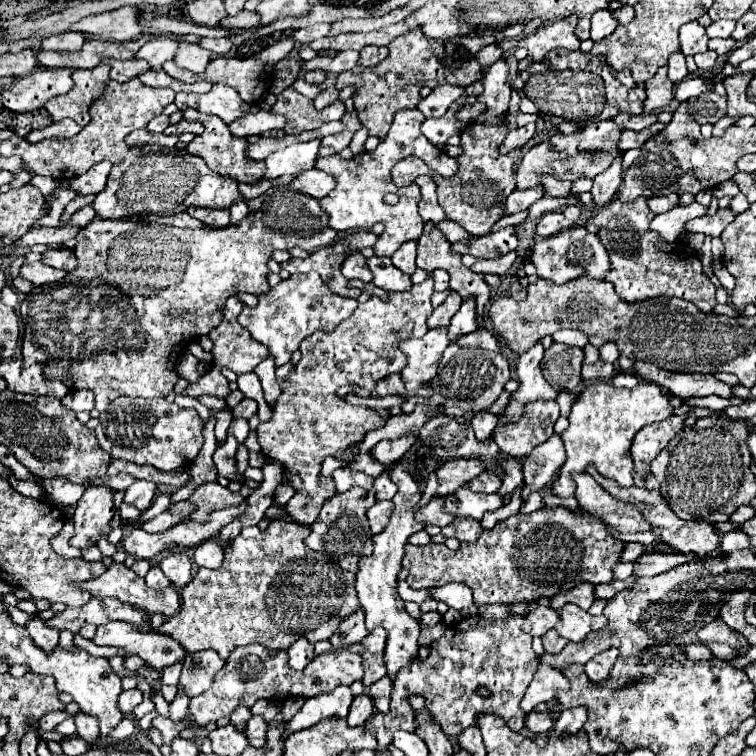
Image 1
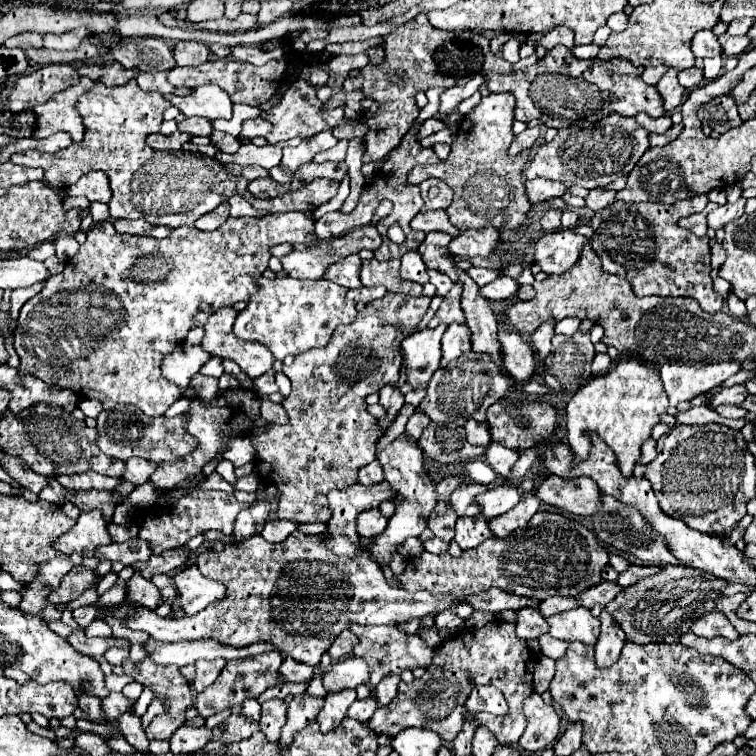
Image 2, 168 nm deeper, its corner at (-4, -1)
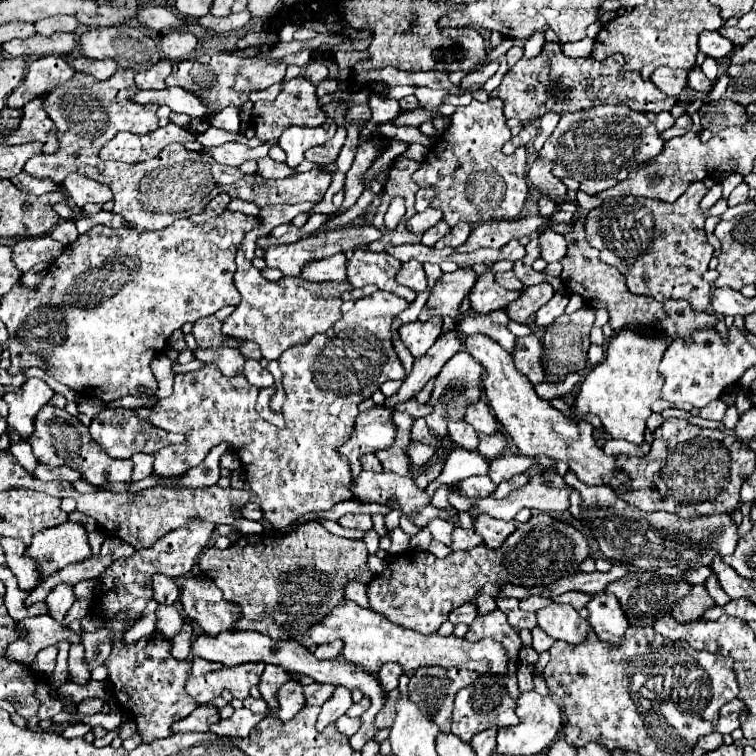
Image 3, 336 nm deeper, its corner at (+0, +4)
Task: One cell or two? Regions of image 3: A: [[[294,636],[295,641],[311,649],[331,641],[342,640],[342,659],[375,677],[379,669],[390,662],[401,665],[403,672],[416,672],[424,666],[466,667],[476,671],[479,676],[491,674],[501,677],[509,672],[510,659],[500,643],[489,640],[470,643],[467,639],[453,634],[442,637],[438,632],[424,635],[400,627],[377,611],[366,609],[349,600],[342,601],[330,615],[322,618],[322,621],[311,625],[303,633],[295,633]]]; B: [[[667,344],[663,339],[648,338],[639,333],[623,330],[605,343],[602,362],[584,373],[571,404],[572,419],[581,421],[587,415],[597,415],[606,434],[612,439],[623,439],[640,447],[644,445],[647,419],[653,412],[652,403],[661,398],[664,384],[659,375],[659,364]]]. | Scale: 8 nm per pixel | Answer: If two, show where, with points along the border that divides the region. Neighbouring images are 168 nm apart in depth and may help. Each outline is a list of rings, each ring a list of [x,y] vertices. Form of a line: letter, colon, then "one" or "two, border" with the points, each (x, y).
A: one
B: one

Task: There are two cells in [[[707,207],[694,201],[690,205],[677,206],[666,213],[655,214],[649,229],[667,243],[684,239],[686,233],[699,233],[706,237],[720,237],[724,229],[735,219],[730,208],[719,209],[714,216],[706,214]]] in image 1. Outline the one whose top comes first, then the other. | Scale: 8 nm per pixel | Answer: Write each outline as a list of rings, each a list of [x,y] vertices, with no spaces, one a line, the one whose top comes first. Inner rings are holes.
[[[697,201],[686,206],[677,206],[666,213],[655,214],[655,217],[650,220],[649,229],[654,230],[667,243],[674,243],[684,239],[685,223],[689,219],[705,215],[706,211],[707,207]]]
[[[730,208],[719,209],[714,216],[708,214],[701,215],[695,219],[689,219],[685,223],[686,233],[699,233],[706,235],[706,237],[720,237],[724,229],[734,221],[735,213],[730,211]]]

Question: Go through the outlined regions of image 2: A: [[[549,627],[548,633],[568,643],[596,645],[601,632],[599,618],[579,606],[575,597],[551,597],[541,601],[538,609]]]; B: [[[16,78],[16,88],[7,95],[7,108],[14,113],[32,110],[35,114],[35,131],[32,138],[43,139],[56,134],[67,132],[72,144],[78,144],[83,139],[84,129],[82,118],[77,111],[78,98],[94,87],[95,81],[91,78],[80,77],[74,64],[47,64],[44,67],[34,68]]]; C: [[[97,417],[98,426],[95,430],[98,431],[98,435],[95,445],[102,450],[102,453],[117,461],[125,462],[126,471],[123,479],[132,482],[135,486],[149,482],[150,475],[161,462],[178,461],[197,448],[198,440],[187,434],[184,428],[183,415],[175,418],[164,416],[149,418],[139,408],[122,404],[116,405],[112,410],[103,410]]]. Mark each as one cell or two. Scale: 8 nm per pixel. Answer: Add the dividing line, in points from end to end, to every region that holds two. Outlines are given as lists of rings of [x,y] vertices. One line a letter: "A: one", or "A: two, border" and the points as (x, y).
A: two, border (577, 607), (571, 607), (544, 618)
B: two, border (81, 77), (73, 85), (69, 85), (54, 93), (43, 103), (36, 104), (31, 109)
C: two, border (126, 462), (132, 456), (139, 456), (150, 459), (157, 464)

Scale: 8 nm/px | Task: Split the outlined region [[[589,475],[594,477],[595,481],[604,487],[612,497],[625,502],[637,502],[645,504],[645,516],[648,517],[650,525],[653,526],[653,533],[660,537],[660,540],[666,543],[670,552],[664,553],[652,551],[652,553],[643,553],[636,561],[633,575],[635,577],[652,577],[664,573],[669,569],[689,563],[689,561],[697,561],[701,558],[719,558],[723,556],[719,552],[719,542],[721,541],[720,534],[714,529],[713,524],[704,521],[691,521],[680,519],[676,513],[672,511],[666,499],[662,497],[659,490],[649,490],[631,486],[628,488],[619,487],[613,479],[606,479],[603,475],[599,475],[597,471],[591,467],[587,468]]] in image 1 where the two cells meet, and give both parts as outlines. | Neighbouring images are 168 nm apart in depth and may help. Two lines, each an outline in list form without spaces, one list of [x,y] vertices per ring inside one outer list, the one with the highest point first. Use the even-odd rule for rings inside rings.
[[[591,467],[587,468],[589,475],[594,477],[595,481],[604,487],[612,497],[625,502],[637,502],[645,504],[645,516],[648,517],[650,525],[653,526],[653,533],[660,537],[660,540],[666,543],[670,550],[679,551],[681,553],[694,553],[701,558],[719,558],[723,556],[719,552],[720,534],[714,529],[713,524],[704,521],[691,521],[680,519],[676,513],[672,511],[666,499],[662,497],[659,490],[649,490],[631,486],[628,488],[619,487],[613,479],[606,479],[603,475],[599,475],[597,471]]]
[[[670,550],[668,553],[652,551],[652,553],[643,553],[636,561],[633,575],[635,577],[652,577],[664,573],[669,569],[689,563],[689,561],[697,561],[700,558],[694,553],[681,553],[679,551]]]

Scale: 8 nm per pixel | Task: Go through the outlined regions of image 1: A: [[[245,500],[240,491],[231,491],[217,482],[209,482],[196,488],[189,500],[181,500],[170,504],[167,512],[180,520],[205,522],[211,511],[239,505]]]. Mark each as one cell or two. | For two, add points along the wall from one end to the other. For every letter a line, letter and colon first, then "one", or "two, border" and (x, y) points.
A: two, border (189, 499), (196, 506), (196, 510), (189, 518)

